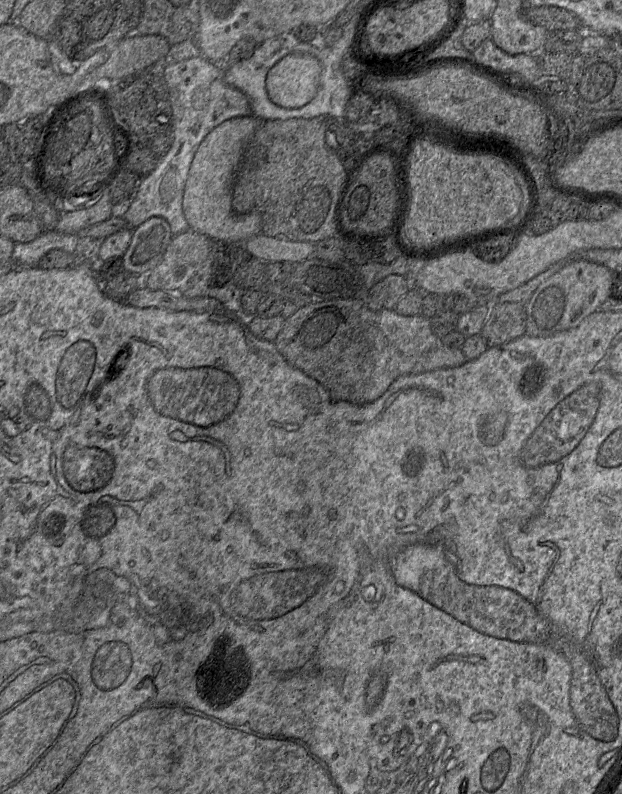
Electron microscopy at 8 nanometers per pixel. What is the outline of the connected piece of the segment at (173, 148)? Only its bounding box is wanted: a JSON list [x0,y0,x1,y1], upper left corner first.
[99,55,253,259]

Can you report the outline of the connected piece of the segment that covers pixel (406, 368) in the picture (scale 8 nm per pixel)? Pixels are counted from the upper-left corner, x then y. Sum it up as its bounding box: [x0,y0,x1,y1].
[273,298,467,405]

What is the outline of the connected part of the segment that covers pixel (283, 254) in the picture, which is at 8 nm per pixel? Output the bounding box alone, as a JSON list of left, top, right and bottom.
[245,234,315,262]

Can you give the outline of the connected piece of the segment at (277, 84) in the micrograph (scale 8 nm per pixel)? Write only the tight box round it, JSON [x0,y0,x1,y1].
[266,53,321,108]

